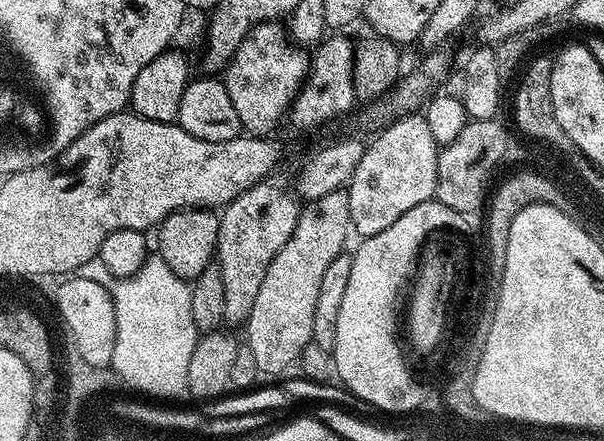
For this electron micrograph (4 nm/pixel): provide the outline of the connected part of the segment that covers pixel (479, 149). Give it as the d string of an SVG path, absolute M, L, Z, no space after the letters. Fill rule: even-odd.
M470 120L463 126L463 134L455 142L444 145L437 153L437 194L435 199L451 210L468 214L482 211L487 200L485 187L488 176L497 168L497 163L505 156L505 147L511 144L510 136L503 136L496 124L485 124L482 120Z

